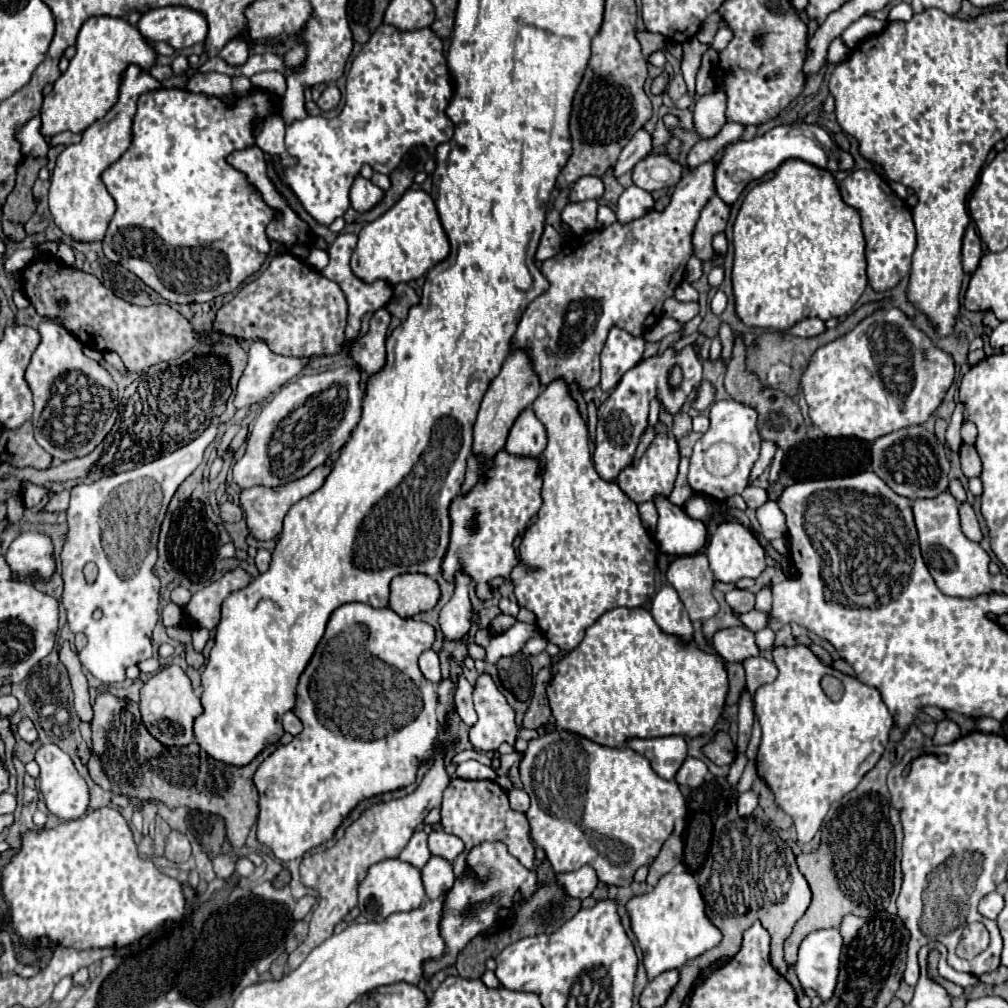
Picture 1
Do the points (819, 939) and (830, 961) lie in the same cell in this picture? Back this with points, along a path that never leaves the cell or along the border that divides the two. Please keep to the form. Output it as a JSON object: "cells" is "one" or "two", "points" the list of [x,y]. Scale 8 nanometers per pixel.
{"cells":"one","points":[[826,948]]}

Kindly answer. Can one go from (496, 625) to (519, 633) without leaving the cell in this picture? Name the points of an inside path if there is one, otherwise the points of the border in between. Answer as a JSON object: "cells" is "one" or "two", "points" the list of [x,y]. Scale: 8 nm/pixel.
{"cells":"two","points":[[491,636],[503,634],[506,630],[509,630],[512,626],[514,626],[514,624],[517,621]]}

